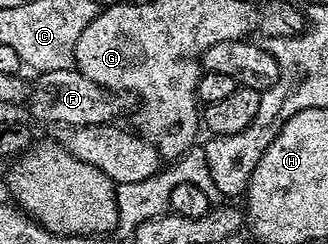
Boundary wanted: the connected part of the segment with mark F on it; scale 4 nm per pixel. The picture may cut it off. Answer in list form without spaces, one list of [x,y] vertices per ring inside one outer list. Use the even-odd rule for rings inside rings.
[[[76,67],[42,73],[36,78],[31,89],[33,113],[41,121],[50,121],[53,125],[108,125],[118,120],[124,109],[132,110],[134,98],[127,93],[115,93],[113,90],[87,79]]]

